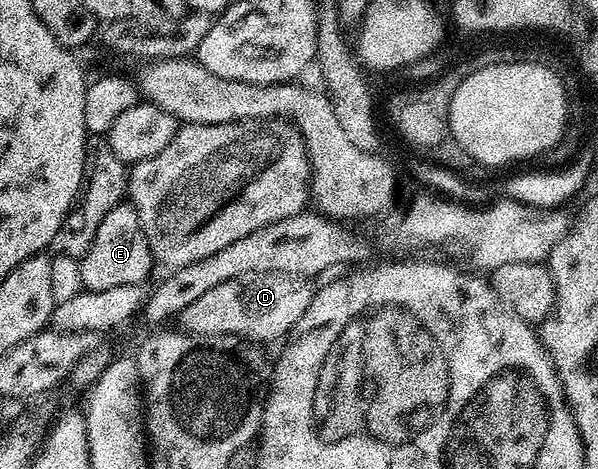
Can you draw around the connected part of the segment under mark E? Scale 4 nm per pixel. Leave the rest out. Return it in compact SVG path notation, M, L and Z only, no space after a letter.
M123 201L111 209L107 217L103 217L103 225L99 225L99 233L95 233L91 249L79 262L81 285L86 291L119 289L119 285L141 285L146 282L144 279L155 268L155 260L132 203Z

